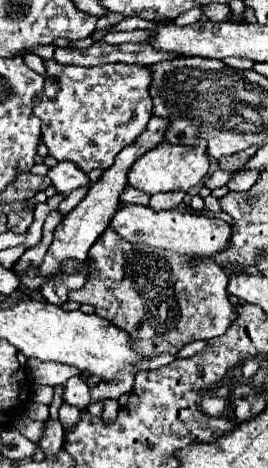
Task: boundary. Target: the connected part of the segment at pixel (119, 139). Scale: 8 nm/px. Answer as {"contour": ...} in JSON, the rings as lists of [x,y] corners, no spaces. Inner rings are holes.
{"contour":[[[54,59],[44,61],[46,77],[44,91],[38,101],[34,101],[34,115],[42,119],[42,141],[48,147],[48,155],[56,161],[72,161],[84,173],[92,169],[108,169],[114,163],[114,157],[130,145],[148,125],[152,117],[152,97],[150,83],[152,71],[144,65],[96,65],[96,67],[76,67],[60,65]]]}

